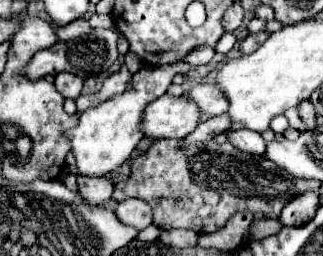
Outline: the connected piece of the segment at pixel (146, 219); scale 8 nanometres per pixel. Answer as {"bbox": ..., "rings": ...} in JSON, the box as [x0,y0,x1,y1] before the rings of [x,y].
{"bbox":[116,198,152,230],"rings":[[[128,198],[116,206],[116,214],[120,222],[130,224],[138,230],[144,230],[152,224],[152,210],[148,202],[142,202],[140,198]]]}

